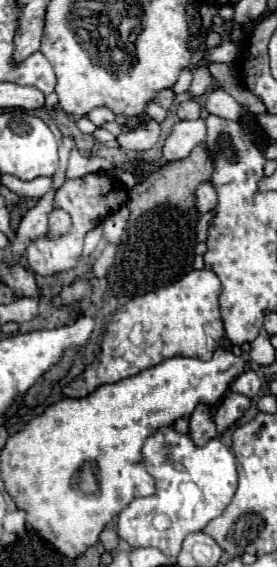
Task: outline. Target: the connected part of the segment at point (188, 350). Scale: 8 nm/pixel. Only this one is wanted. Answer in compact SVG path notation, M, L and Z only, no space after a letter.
M191 270L175 284L131 298L107 324L99 356L69 384L61 386L65 396L83 398L101 384L119 382L173 356L209 360L225 336L219 310L221 282L211 270Z

